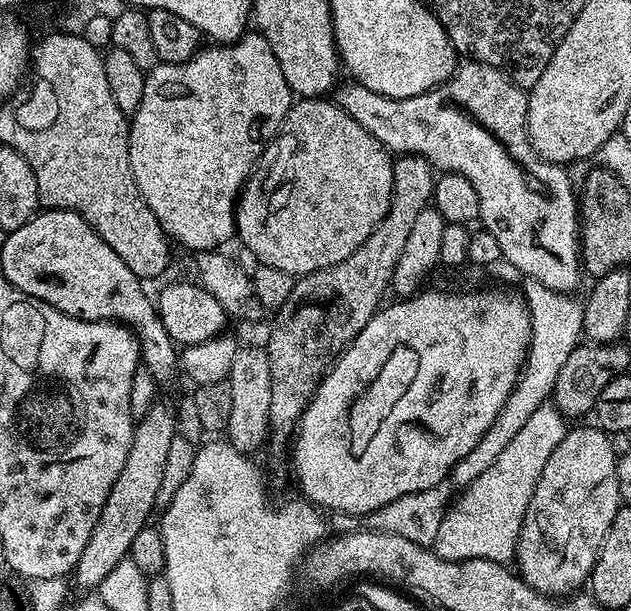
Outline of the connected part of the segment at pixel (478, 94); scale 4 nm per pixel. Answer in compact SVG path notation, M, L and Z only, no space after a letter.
M475 62L461 63L446 85L448 94L453 99L460 100L466 107L476 112L476 116L493 128L496 135L500 136L512 152L524 161L525 167L548 186L548 190L552 192L548 196L548 216L556 216L556 212L578 212L578 196L575 191L572 193L572 180L568 177L569 169L563 164L546 162L542 159L534 150L532 139L528 137L528 93L525 89L519 88L505 72L500 72L494 66Z

